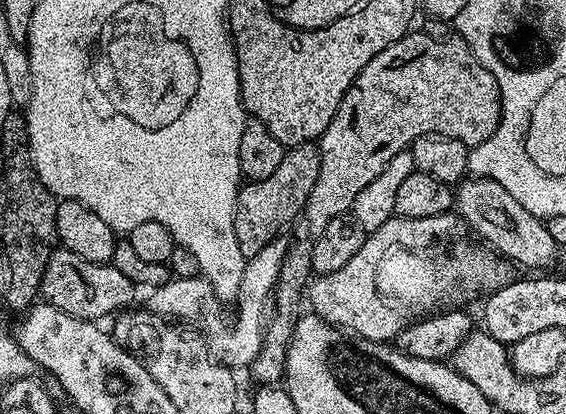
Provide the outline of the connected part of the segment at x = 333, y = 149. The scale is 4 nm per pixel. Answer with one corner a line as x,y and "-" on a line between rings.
422,31
412,32
397,43
385,47
371,62
363,68
361,75
345,91
341,99
341,107
333,115
329,127
319,138
317,144
321,155
321,171
317,171
317,183
313,183
313,191
309,191
309,199
305,203
301,214
303,229
308,237
299,237
288,248
287,257
279,272
275,284
275,300
273,312
267,323
267,330
263,332
261,351
257,359
249,367
249,373
259,385
275,385
284,380
285,359
289,351
291,336
295,330
295,323
301,316
299,304
304,304
305,290
312,280
311,252
317,235
329,223
329,219
337,219
351,213
351,205
355,196
373,183
377,175
393,159
393,155
410,150
411,144
421,137
452,137
468,147
485,143
495,134
499,120
503,114
503,100
497,87
497,79
473,55
473,51
458,36
451,35
446,40
433,39

